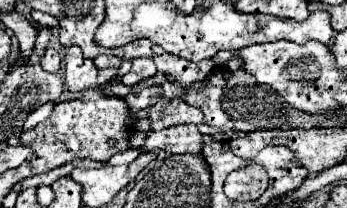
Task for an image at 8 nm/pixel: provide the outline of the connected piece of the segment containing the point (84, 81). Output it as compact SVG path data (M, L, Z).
M76 45L64 49L64 63L64 83L74 93L100 87L116 75L114 69L98 69L90 59L84 59L82 49Z

